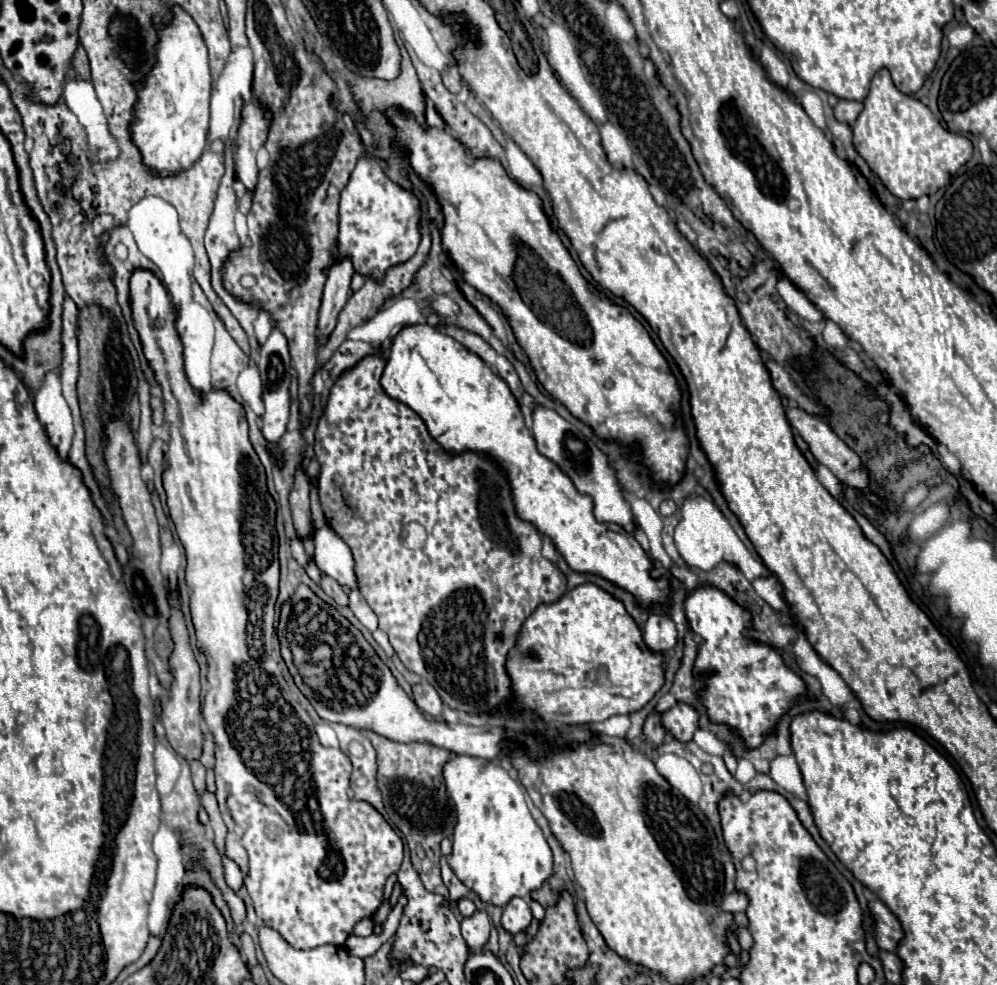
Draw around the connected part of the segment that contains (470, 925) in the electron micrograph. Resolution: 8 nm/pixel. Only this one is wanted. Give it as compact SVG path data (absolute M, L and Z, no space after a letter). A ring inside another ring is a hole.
M476 910L474 916L462 918L462 936L472 950L480 950L490 936L490 918L484 910Z

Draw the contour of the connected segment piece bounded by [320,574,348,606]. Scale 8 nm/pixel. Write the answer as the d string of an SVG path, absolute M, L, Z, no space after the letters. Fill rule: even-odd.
M322 574L322 578L320 578L320 588L322 588L330 598L334 598L336 604L342 604L342 606L348 604L348 596L344 594L342 586L340 586L336 580L330 580L330 576Z

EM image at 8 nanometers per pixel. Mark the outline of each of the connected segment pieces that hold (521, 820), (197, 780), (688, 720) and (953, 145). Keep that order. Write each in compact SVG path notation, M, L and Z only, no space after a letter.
M454 754L448 760L448 764L444 766L444 780L448 796L454 800L458 814L452 840L452 856L448 858L448 864L454 874L484 902L494 906L506 906L510 898L524 898L530 896L532 890L540 888L542 882L552 876L552 852L540 826L534 822L526 806L522 784L510 778L510 774L500 764L494 764L490 760L478 760L466 754Z
M199 760L192 761L190 768L194 787L196 788L199 798L201 798L204 790L206 790L206 768Z
M678 702L670 710L662 712L660 720L662 726L680 742L690 742L692 734L698 728L698 712L684 702Z
M886 68L872 78L864 110L852 124L854 148L870 170L900 200L916 200L946 187L972 158L972 142L962 134L948 132L936 116L914 96L902 94Z

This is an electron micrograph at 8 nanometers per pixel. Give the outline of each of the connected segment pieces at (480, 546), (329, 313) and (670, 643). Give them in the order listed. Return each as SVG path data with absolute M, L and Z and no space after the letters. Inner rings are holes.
M368 356L368 358L360 360L352 370L344 372L330 390L330 398L328 398L326 410L318 422L316 442L314 442L316 460L320 464L320 478L318 478L320 504L322 504L326 522L330 522L328 526L350 546L352 556L354 556L358 590L362 592L362 596L366 598L366 602L374 610L374 614L378 616L380 628L388 634L390 644L392 644L394 652L398 654L398 658L406 664L408 670L426 678L436 688L442 702L448 704L450 708L468 712L468 714L484 714L484 712L494 710L500 704L512 702L510 678L506 674L506 654L516 644L518 630L522 628L524 620L536 610L536 606L556 602L566 592L566 578L550 560L546 560L542 556L542 552L540 552L542 538L540 538L538 530L530 522L524 522L516 516L510 484L508 484L502 468L496 466L492 458L476 454L476 452L464 452L464 454L444 452L438 446L438 442L428 434L422 418L416 412L412 412L408 406L392 400L382 390L380 376L382 376L384 364L386 362L380 356ZM408 522L418 522L426 528L428 540L422 550L406 550L406 546L402 546L400 530Z
M336 260L328 272L324 294L322 294L322 306L318 314L318 342L324 344L330 336L330 332L336 326L336 318L346 304L346 292L350 288L354 268L350 260Z
M650 612L644 628L644 640L652 652L662 652L666 656L668 650L678 644L672 618L666 612Z

